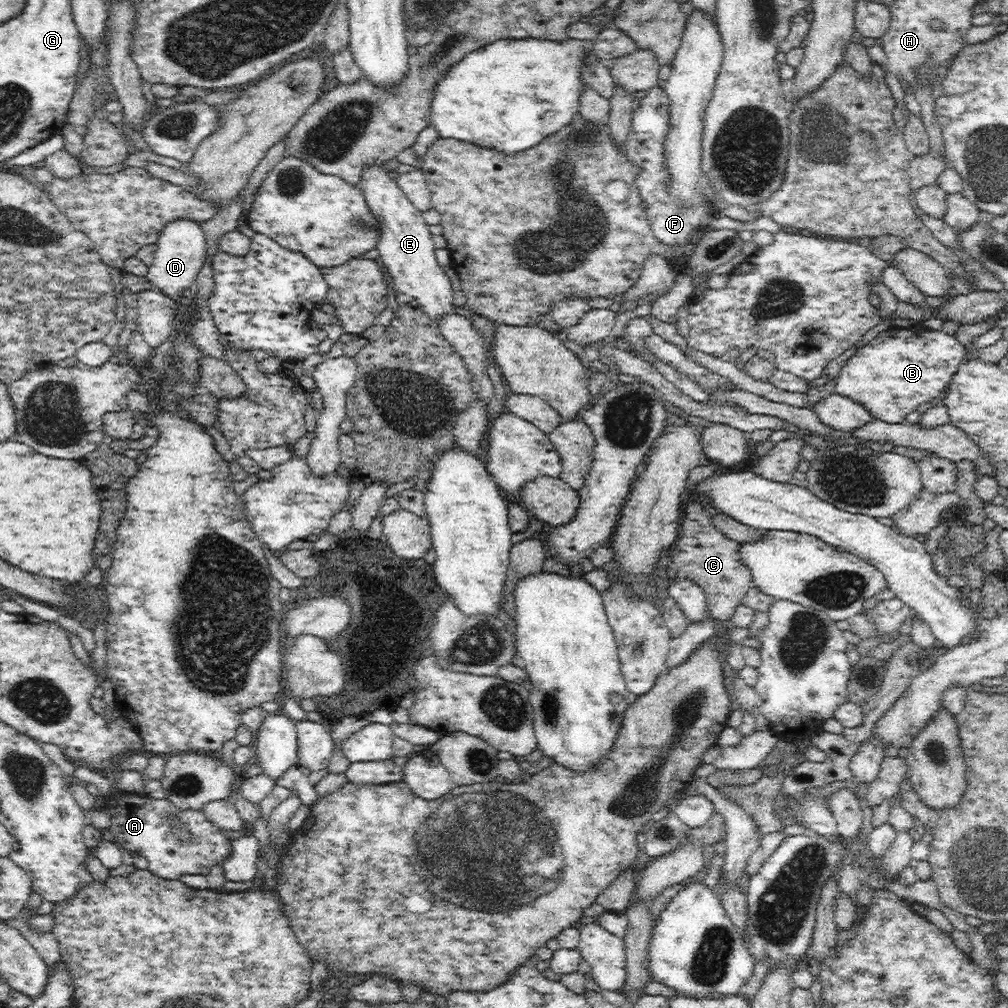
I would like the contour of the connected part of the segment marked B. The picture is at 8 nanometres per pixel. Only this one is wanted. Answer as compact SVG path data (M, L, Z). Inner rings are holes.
M920 323L910 328L892 327L858 349L844 364L836 377L835 392L864 405L874 419L890 424L904 423L906 416L924 402L938 398L951 381L959 364L965 360L966 346L954 335L929 330Z

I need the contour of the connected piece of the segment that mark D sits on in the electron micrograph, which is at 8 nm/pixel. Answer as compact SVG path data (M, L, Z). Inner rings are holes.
M188 219L173 220L162 230L156 246L154 260L148 267L146 278L154 286L154 291L160 291L176 300L186 288L195 286L206 257L206 235L199 222Z

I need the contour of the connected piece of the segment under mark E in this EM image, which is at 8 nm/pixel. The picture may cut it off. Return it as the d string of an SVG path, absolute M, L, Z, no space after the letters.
M384 165L366 166L359 188L363 191L368 208L379 222L379 237L376 243L381 262L388 268L394 289L402 294L414 297L426 316L440 324L445 314L454 308L454 291L444 269L436 261L434 241L428 230L429 225L404 192L398 187Z

